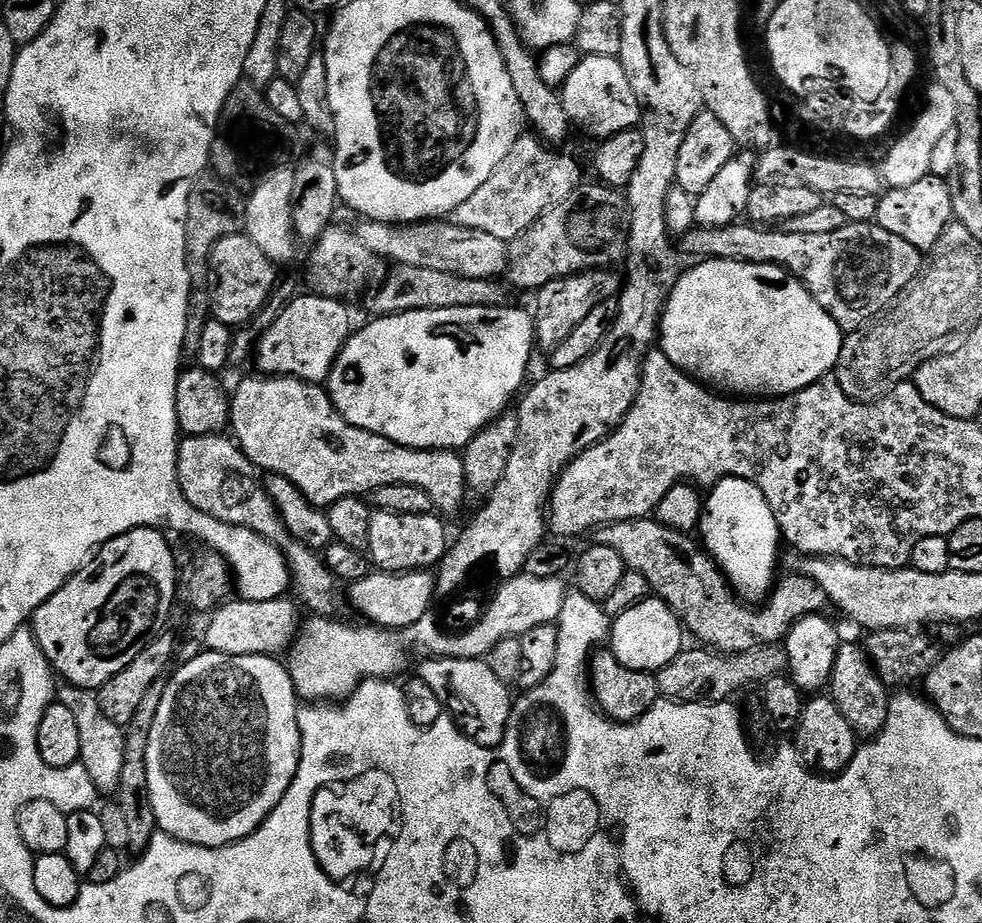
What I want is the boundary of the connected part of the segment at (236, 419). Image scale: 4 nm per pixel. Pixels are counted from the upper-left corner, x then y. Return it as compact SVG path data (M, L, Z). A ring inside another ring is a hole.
M255 375L256 376L250 377L249 380L242 381L241 384L237 386L236 392L234 388L234 391L231 393L231 435L234 437L236 443L239 444L240 449L251 458L252 463L255 464L257 468L273 476L285 476L286 478L290 478L290 482L294 482L294 486L298 486L298 490L302 490L302 494L306 494L308 501L316 508L327 510L332 507L334 502L338 502L342 498L350 498L351 496L363 497L369 492L378 490L378 486L394 486L395 484L418 486L422 490L426 490L426 494L430 494L430 498L432 499L433 509L439 510L441 513L456 512L463 506L464 488L466 492L466 477L464 474L464 458L459 451L449 450L447 448L407 448L401 444L395 444L387 440L384 436L379 436L373 432L367 432L358 426L354 426L350 422L346 422L346 418L342 418L340 411L333 406L327 391L319 384L307 384L305 380L295 380L292 376Z

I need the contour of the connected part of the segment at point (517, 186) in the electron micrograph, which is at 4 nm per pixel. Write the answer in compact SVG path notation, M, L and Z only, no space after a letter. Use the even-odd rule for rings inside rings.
M535 134L521 135L502 166L496 168L494 174L490 174L490 178L486 178L486 182L462 202L462 206L453 210L451 223L486 230L486 234L494 234L494 238L509 242L518 239L531 224L542 218L542 214L561 204L571 192L581 187L579 162L556 148L559 147Z

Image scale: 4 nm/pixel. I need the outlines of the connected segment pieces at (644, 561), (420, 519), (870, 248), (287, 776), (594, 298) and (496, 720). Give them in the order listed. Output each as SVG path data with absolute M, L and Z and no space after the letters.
M655 518L605 524L594 532L595 543L618 550L627 571L643 574L649 589L676 611L685 629L691 635L693 632L701 645L721 654L739 654L767 644L783 645L794 622L821 615L824 607L829 607L826 590L814 578L799 574L781 579L763 603L753 606L736 595L719 563L692 539L689 533L670 530Z
M373 511L366 549L381 572L422 572L439 565L450 547L448 528L436 514L390 514Z
M751 222L728 224L725 228L695 226L682 237L682 243L685 257L696 255L700 260L742 260L751 264L779 264L781 268L788 269L793 276L804 281L814 299L848 334L863 329L891 308L902 290L910 286L910 282L914 282L922 272L921 249L910 246L910 242L902 242L902 238L890 234L890 230L882 230L882 226L875 222L847 223L842 230L834 230L834 234L794 234L773 230L768 226L757 226Z
M201 651L201 656L188 660L180 669L171 673L172 681L167 681L154 726L148 732L146 746L146 774L148 775L148 800L156 815L156 827L164 836L172 836L187 844L197 844L207 848L221 848L227 844L237 844L251 836L264 824L264 820L282 802L290 782L294 782L300 765L300 727L298 726L298 697L296 687L287 667L274 656L231 656L221 652Z
M593 270L581 272L575 276L567 276L561 280L550 282L542 289L539 289L534 312L534 323L536 326L536 339L539 347L545 350L557 348L594 310L594 306L602 306L602 302L615 300L620 295L622 287L622 276L616 270Z
M453 656L424 658L418 676L426 682L426 686L432 687L434 694L438 694L440 700L444 701L445 709L454 717L460 731L469 736L475 744L483 748L499 748L503 744L504 736L512 724L514 696L513 693L508 693L511 692L509 685L504 684L502 678L497 678L494 670L490 670L487 659L467 660Z

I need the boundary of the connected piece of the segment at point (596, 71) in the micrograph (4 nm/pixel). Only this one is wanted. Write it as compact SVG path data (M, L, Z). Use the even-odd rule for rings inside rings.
M584 56L574 73L561 89L564 109L575 125L581 126L597 140L605 140L622 130L637 127L642 109L637 95L630 88L630 80L617 58Z

